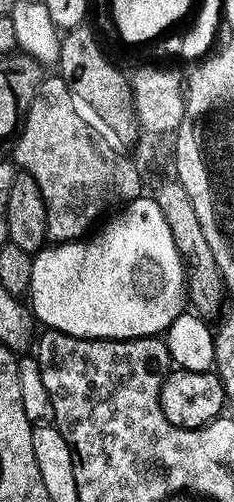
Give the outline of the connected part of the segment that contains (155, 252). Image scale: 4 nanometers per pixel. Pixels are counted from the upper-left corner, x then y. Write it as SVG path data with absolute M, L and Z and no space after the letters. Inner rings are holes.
M142 196L114 214L117 215L113 219L108 219L109 226L102 225L92 236L76 242L49 244L32 255L27 302L32 317L36 321L38 318L42 327L62 330L76 338L140 340L168 330L186 309L185 266L156 200Z

